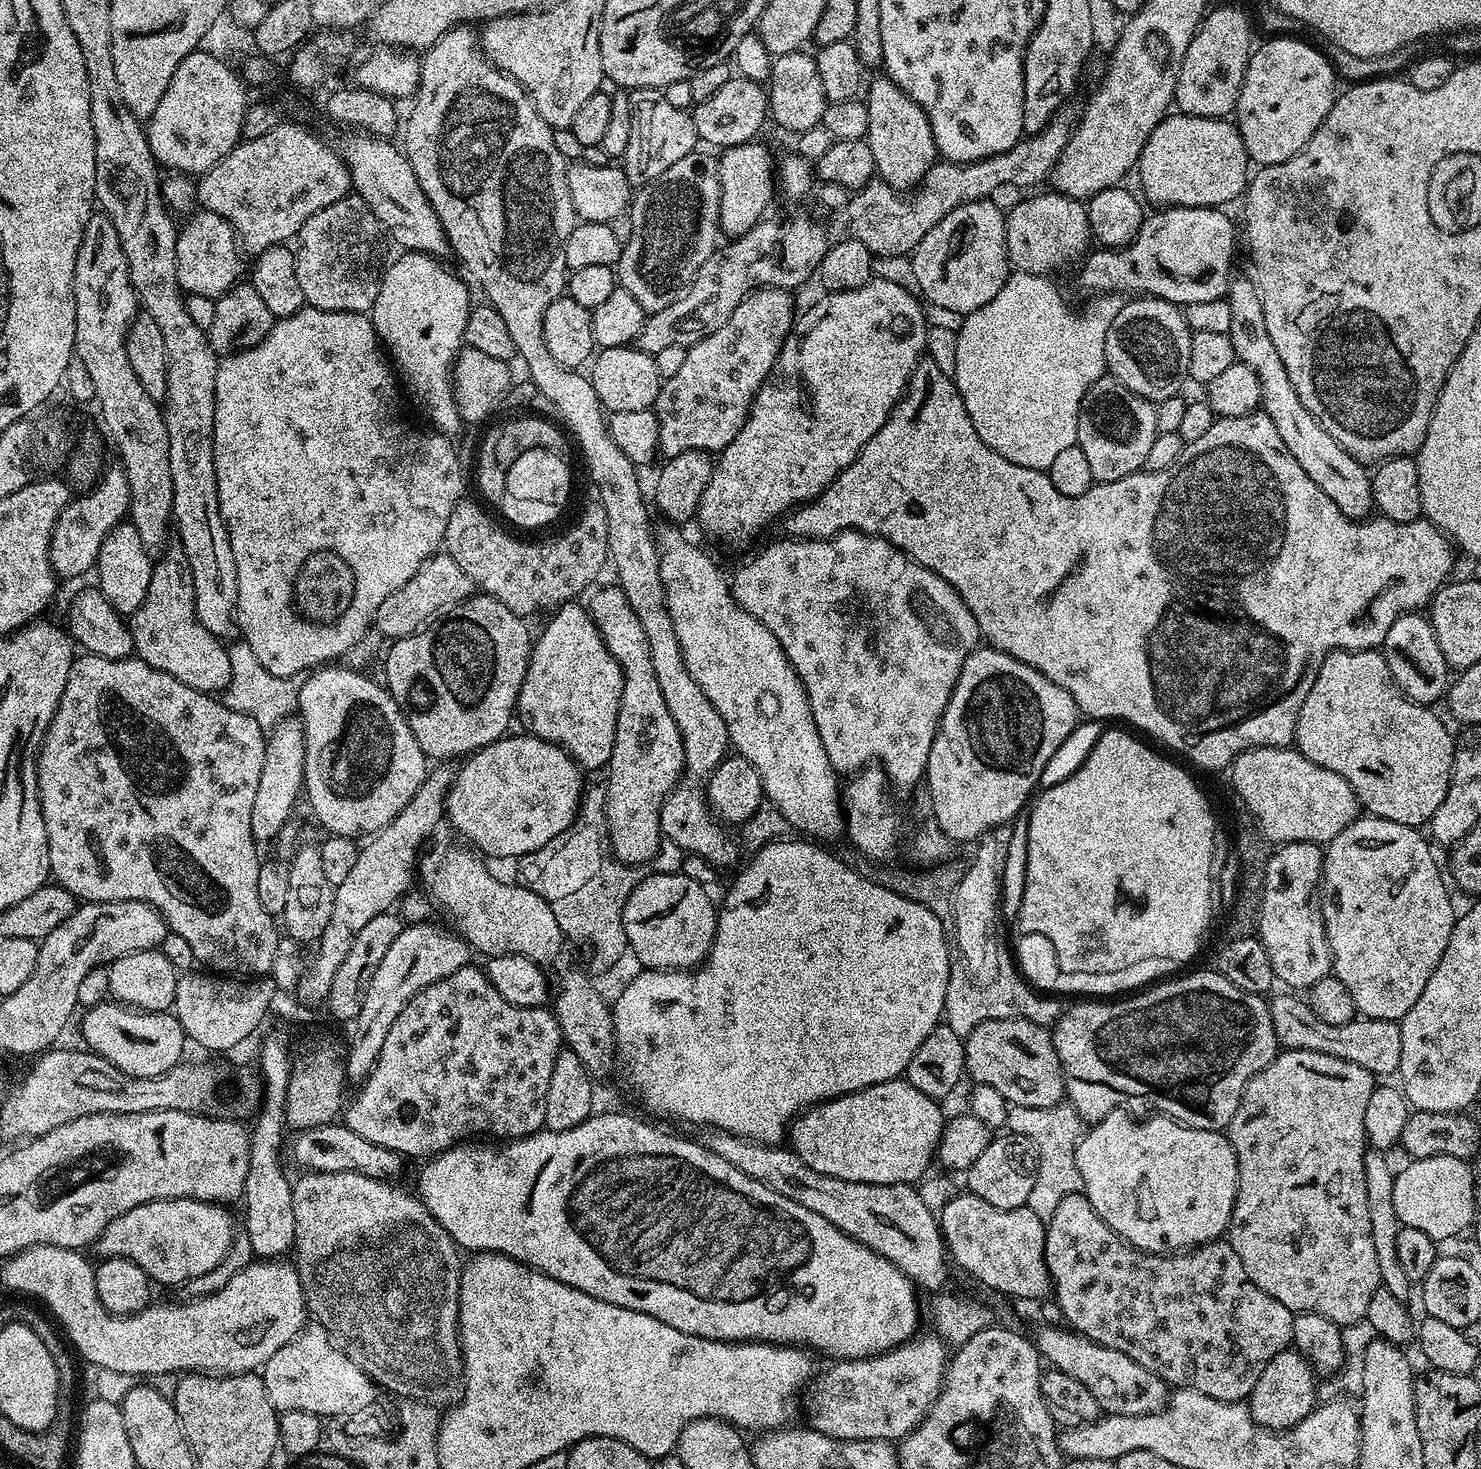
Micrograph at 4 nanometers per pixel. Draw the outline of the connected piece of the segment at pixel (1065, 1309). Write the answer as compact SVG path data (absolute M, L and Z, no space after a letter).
M1083 1192L1066 1194L1062 1202L1058 1202L1054 1214L1048 1221L1044 1229L1044 1257L1048 1273L1052 1279L1052 1292L1054 1293L1054 1303L1059 1306L1064 1315L1064 1324L1073 1332L1079 1332L1081 1336L1090 1338L1102 1346L1110 1346L1114 1350L1122 1350L1126 1358L1134 1358L1138 1366L1146 1366L1158 1378L1162 1378L1173 1389L1189 1388L1198 1390L1198 1394L1206 1394L1210 1398L1218 1398L1218 1402L1230 1402L1238 1404L1247 1401L1248 1395L1254 1390L1258 1378L1262 1378L1262 1370L1266 1370L1266 1362L1274 1358L1274 1354L1285 1351L1292 1344L1292 1318L1294 1313L1278 1298L1270 1298L1254 1282L1250 1282L1250 1274L1246 1274L1246 1266L1242 1266L1242 1261L1238 1254L1234 1254L1234 1246L1229 1244L1227 1239L1221 1238L1211 1240L1208 1244L1201 1244L1198 1248L1185 1250L1175 1254L1161 1254L1159 1252L1143 1252L1142 1249L1134 1247L1128 1241L1122 1239L1090 1206L1088 1197Z

